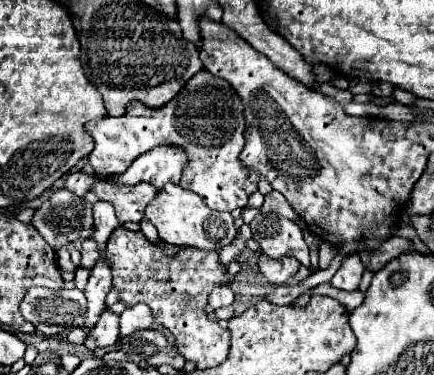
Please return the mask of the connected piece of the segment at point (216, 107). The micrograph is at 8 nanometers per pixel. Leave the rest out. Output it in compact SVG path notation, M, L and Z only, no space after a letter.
M199 71L165 107L145 107L145 115L135 115L131 107L133 103L121 117L105 117L85 125L95 141L95 149L89 153L89 163L101 179L125 173L141 153L151 151L157 145L179 145L189 155L185 179L181 179L183 189L197 193L207 207L215 211L233 211L247 205L249 195L257 191L261 177L239 163L239 153L245 143L243 103L227 81L209 71Z

